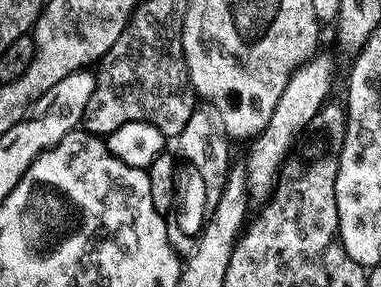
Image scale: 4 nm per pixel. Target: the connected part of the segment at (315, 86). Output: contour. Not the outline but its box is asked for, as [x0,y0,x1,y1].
[243,52,336,199]

